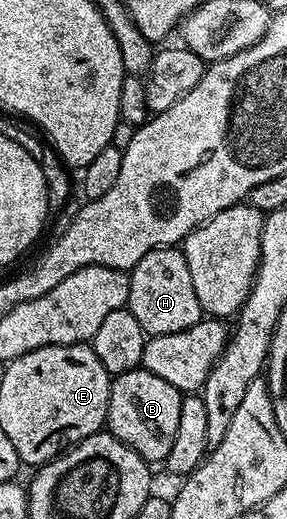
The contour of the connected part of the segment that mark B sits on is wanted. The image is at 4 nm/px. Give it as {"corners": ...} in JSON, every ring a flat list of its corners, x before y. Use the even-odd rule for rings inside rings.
{"corners":[[143,368,116,375,109,383,109,403,105,417,108,433,127,444,146,462,164,463,167,452,171,452,175,432,179,432,179,404,182,397,182,391,167,384,163,376,155,376,155,372,147,372]]}

